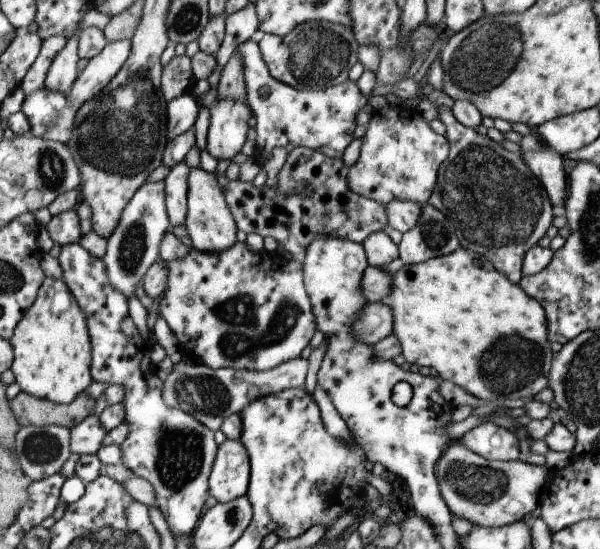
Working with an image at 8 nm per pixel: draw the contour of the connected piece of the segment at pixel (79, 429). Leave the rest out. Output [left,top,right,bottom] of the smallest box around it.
[69,415,105,454]

